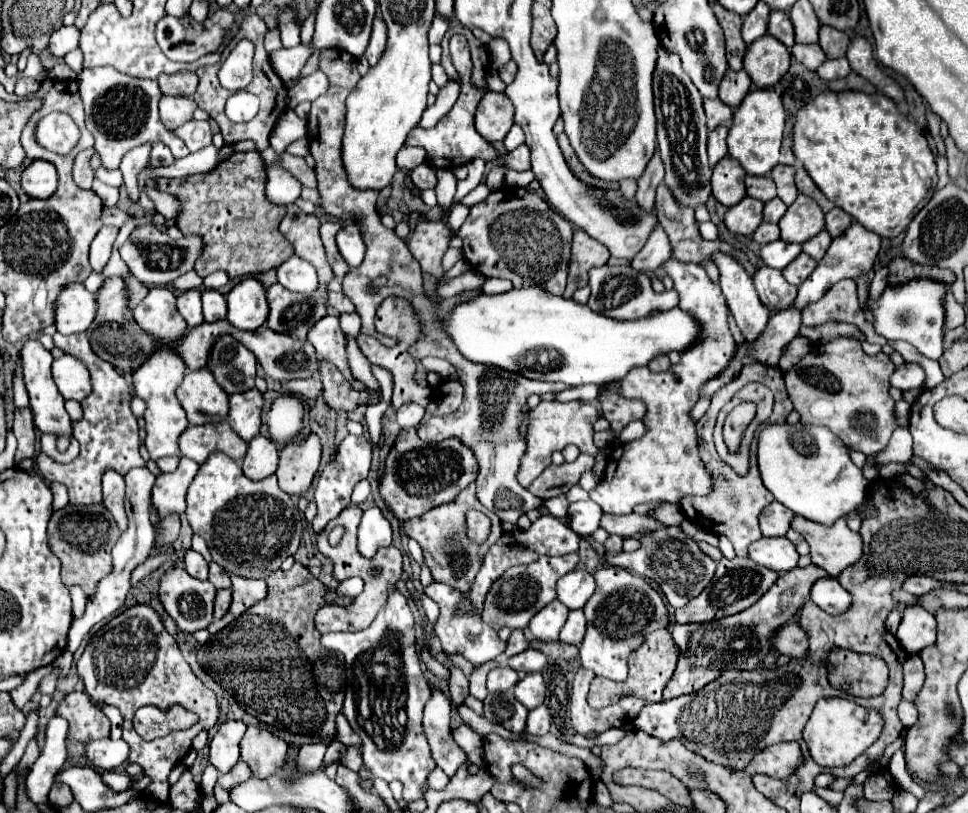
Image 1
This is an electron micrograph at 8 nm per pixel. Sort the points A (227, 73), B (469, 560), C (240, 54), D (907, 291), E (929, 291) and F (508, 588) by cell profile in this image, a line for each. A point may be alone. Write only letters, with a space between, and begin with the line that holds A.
A C
B
D E
F

